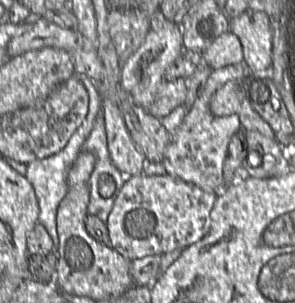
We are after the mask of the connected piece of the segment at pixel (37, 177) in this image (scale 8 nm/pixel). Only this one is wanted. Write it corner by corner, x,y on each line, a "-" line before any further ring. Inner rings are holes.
76,74
84,84
88,95
89,95
89,109
88,113
82,122
82,124
77,128
77,130
70,137
66,146
54,155
47,158
35,160
27,164
27,170
25,177
31,183
34,188
36,198
39,206
39,219
38,222
41,223
53,240
53,251
56,253
59,238
57,234
56,227
56,215
60,202
65,197
69,191
69,186
67,184
68,173
81,152
83,152
83,146
88,136
90,135
96,117
101,111
102,95
100,94
97,83
91,78
84,74

